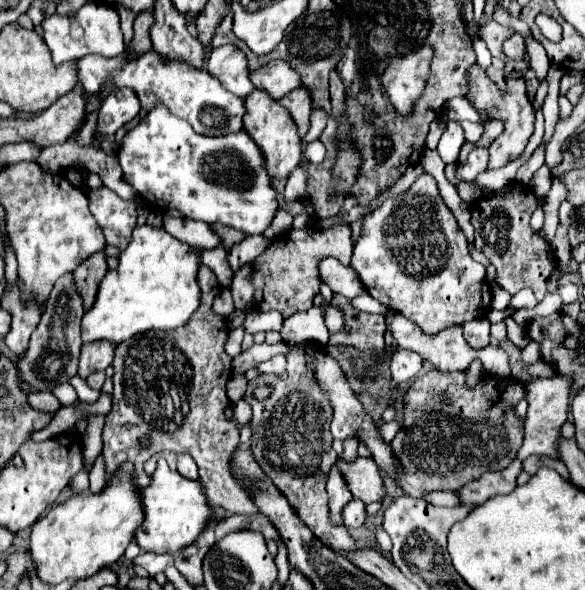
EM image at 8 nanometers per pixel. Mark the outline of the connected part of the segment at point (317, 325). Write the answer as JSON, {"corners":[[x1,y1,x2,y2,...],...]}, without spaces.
{"corners":[[311,308,307,312,293,314,289,320,283,322,283,328,279,332,283,336,283,342,289,342,287,336,293,336,293,342,303,342,303,340,315,340,323,346,329,342,329,332,323,324,323,310]]}

